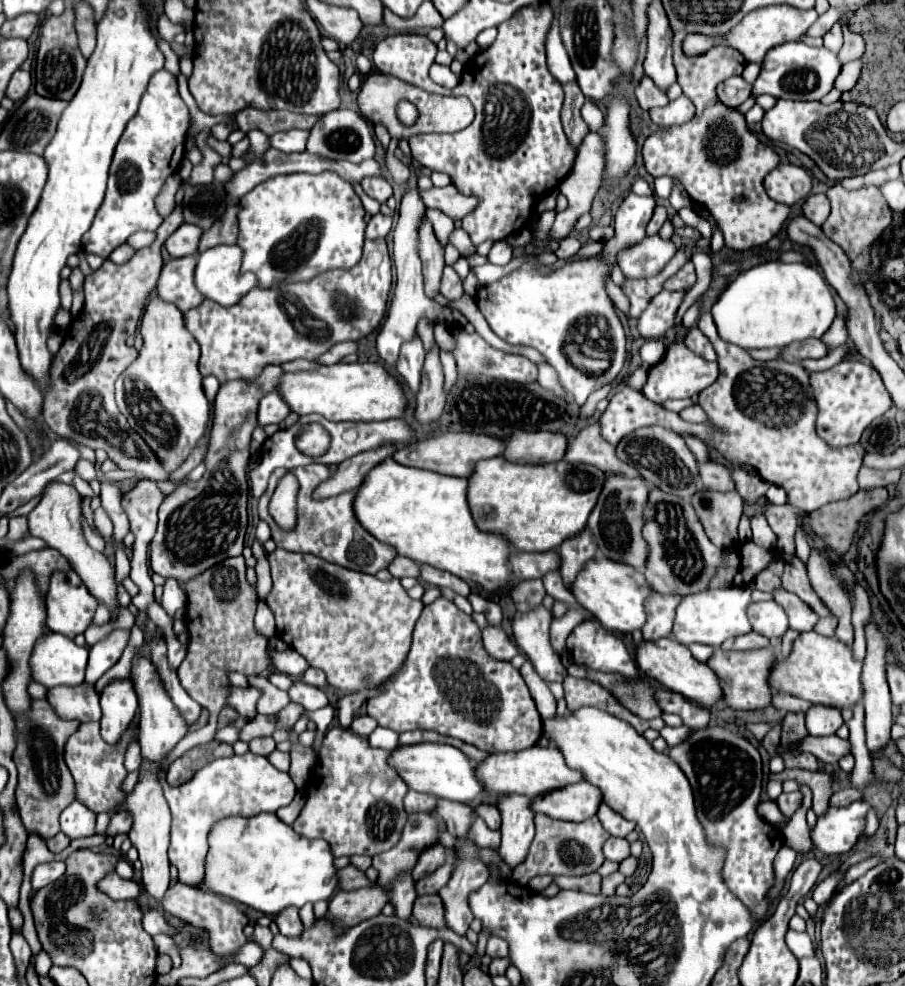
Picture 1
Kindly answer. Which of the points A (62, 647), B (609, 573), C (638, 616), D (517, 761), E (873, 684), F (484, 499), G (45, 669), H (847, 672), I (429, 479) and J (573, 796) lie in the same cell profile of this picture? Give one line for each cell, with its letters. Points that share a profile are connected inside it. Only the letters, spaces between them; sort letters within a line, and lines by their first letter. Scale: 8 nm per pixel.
A G
B C
D
E
F
H
I
J

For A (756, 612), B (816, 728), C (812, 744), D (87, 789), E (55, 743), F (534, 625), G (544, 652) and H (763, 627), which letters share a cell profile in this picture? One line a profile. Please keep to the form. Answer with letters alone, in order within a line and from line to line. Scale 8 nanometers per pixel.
A H
B
C
D
E
F G

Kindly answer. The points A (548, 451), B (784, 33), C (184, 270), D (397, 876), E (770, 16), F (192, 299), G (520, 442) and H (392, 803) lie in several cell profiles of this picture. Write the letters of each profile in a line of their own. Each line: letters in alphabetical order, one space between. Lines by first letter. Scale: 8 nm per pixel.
A G
B E
C F
D
H

